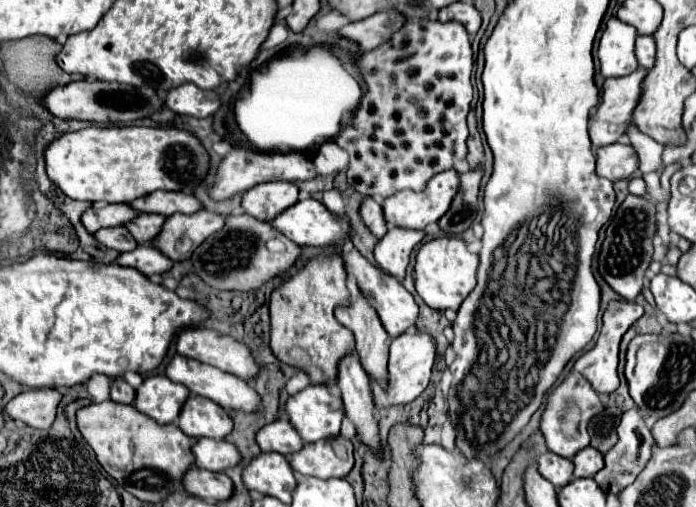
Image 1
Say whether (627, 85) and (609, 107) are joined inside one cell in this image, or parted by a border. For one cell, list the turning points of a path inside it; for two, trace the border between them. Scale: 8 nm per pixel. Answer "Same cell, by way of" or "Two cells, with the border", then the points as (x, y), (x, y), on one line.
Same cell, by way of (615, 96)

